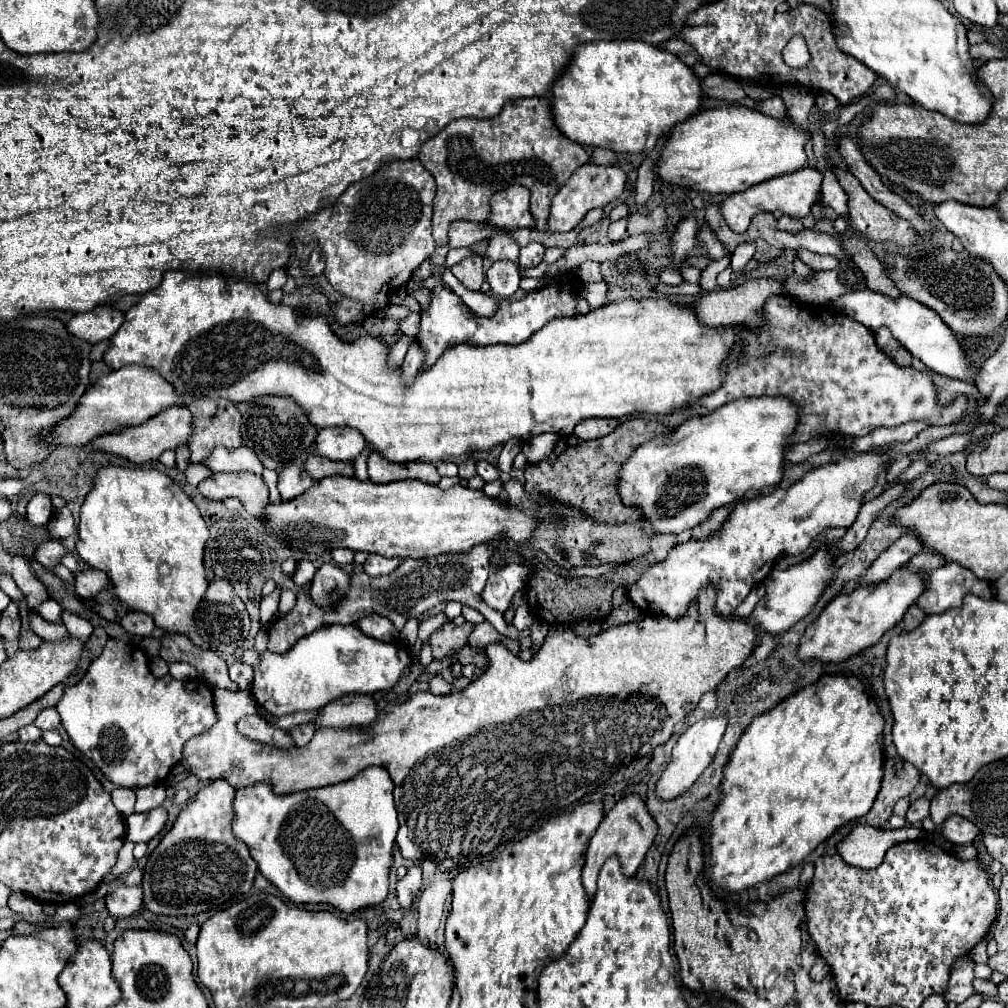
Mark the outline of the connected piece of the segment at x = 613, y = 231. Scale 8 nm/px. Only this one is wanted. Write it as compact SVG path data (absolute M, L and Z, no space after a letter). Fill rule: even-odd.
M627 217L609 225L609 239L611 241L621 241L625 237L625 231L627 231Z

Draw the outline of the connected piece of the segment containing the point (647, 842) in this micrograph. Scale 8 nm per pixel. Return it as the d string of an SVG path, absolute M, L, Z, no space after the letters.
M631 793L631 795L623 797L621 801L617 801L615 807L605 815L601 825L597 827L597 833L593 835L593 839L589 841L589 849L585 855L585 867L583 867L583 885L585 885L585 891L589 893L589 897L595 895L599 869L603 867L605 859L611 855L619 855L623 873L627 877L635 875L647 849L651 847L651 841L655 839L655 833L657 833L657 823L651 817L651 813L647 811L645 801L637 793Z

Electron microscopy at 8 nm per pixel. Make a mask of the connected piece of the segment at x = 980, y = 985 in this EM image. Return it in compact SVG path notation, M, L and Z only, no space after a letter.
M975 979L975 991L981 993L983 997L995 997L997 985L991 979Z

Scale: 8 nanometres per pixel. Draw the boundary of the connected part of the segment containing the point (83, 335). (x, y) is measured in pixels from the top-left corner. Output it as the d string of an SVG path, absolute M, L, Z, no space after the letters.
M99 305L87 313L77 313L67 321L67 331L73 333L73 337L89 341L89 343L99 343L105 339L111 339L113 333L121 327L123 323L123 313L109 307L109 305Z

